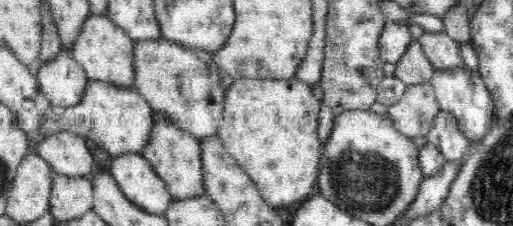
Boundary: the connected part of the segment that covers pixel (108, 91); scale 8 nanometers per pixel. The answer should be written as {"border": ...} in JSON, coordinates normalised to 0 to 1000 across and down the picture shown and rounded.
{"border":[[[173,350],[162,438],[152,460],[135,478],[96,478],[90,487],[80,535],[80,566],[58,597],[58,655],[64,668],[72,628],[86,597],[136,580],[168,615],[179,615],[218,699],[275,677],[298,562],[298,504],[298,478],[261,381],[230,389],[218,367]]]}

